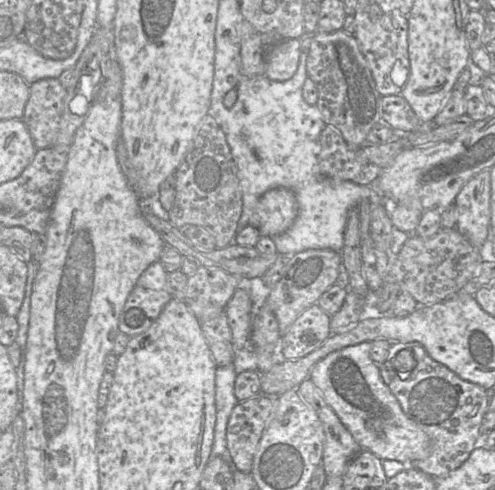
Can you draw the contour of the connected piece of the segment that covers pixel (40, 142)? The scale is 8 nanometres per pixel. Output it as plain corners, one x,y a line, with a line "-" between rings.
45,78
30,84
29,90
30,94
22,120
30,132
36,149
52,147
59,131
67,89
58,78

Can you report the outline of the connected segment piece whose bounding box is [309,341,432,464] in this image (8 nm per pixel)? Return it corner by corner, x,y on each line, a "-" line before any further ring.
365,341
334,351
312,368
309,378
362,449
381,460
397,460
403,464
425,459
432,451
431,440
405,415
383,382
379,367
370,357
371,347
372,342

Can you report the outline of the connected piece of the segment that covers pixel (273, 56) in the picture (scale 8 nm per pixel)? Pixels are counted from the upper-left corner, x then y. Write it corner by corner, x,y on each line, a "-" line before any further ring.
300,39
284,40
266,53
264,75
274,81
289,80
297,71
300,59

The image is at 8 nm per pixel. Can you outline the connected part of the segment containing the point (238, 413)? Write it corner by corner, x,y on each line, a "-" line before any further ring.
260,393
236,404
230,415
227,448
237,469
250,474
264,430
278,407
278,395

